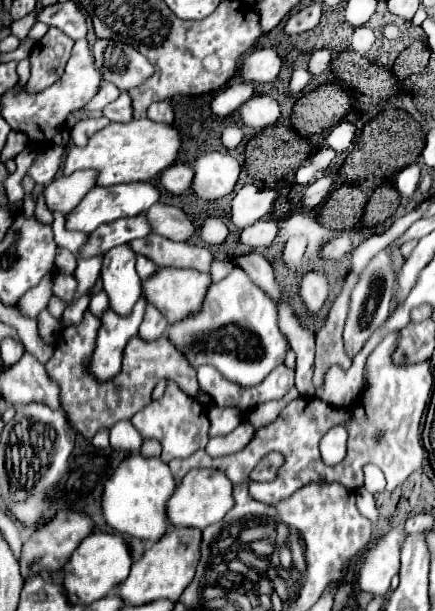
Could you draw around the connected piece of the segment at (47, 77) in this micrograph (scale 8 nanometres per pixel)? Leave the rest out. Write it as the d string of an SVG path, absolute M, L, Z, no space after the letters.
M49 28L49 32L31 50L31 78L27 82L29 92L41 92L63 76L63 68L71 56L73 40L61 30Z

